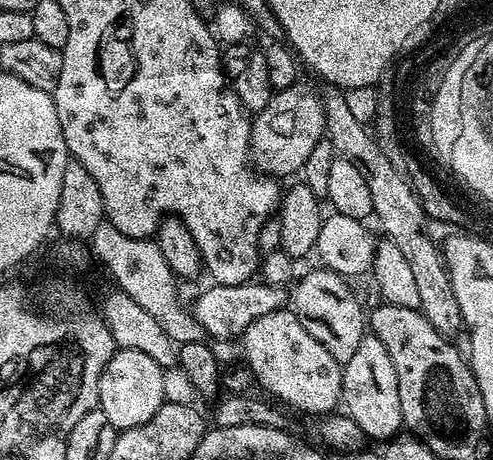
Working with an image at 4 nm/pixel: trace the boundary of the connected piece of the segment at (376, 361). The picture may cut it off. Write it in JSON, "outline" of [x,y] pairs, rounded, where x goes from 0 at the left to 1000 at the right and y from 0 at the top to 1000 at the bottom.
{"outline":[[[744,730],[730,739],[730,757],[694,796],[694,872],[700,898],[710,902],[744,948],[744,954],[789,957],[817,933],[811,896],[811,843],[803,835],[803,800],[795,800],[795,774],[771,739]]]}

